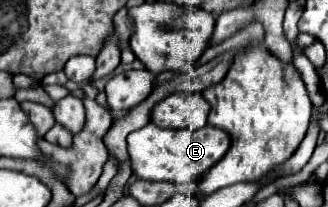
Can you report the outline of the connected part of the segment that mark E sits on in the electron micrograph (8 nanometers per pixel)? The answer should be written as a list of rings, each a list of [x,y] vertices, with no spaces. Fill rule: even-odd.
[[[154,122],[128,134],[128,152],[132,158],[132,172],[142,180],[172,182],[172,184],[194,184],[198,182],[216,162],[224,158],[230,148],[228,132],[212,128],[210,124],[200,130],[170,130],[158,128]]]

